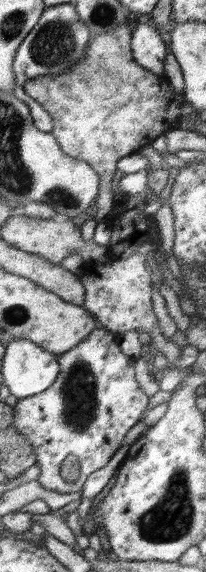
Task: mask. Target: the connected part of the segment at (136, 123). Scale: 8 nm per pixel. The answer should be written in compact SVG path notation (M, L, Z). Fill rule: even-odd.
M135 18L111 33L91 35L84 56L60 74L44 74L24 84L24 91L52 117L52 135L60 149L70 157L85 161L98 172L100 189L96 197L96 222L104 222L112 211L114 173L120 159L136 154L146 145L182 125L185 97L174 92L164 75L156 75L134 60L131 50ZM92 77L130 85L88 85Z

